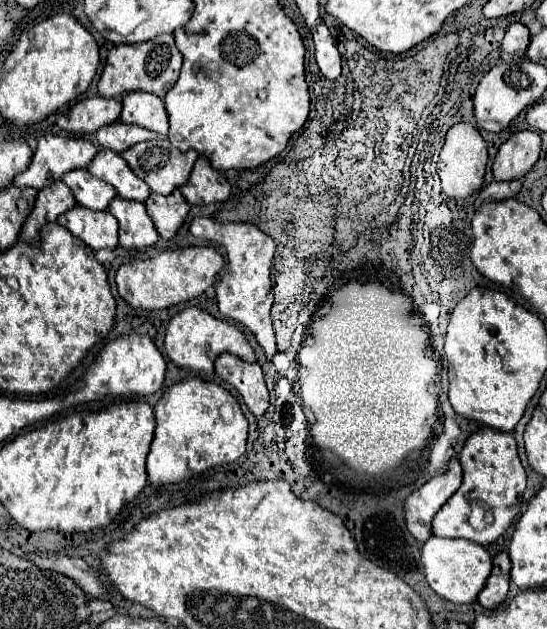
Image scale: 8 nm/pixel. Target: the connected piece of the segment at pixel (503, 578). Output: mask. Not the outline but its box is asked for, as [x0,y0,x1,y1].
[479,551,511,609]

